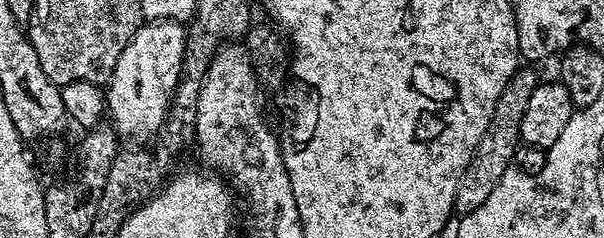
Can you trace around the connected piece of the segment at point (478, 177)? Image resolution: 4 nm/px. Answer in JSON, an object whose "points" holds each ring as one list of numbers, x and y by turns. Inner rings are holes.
{"points":[[520,69,505,85,501,97,493,105,493,117,489,121,487,134,481,137,477,149,473,153,471,163,461,173,461,181,457,185,457,197,455,198,455,211,466,213,477,209,493,189,497,189,497,181,515,162,515,151,518,150,521,140,521,119,525,114,525,107,529,103,530,94,537,84,537,78,531,71]]}

